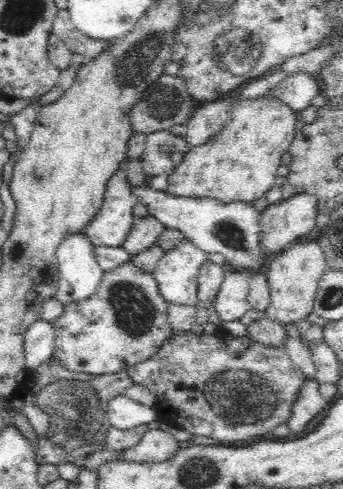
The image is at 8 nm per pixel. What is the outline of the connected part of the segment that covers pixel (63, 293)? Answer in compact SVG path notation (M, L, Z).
M80 231L80 233L70 233L68 237L62 239L62 243L58 245L56 250L57 257L57 271L59 274L59 284L57 285L56 299L61 301L63 304L66 303L78 303L78 301L85 300L90 297L102 275L105 272L98 263L97 258L93 250L93 245L89 242L89 239L85 234Z

